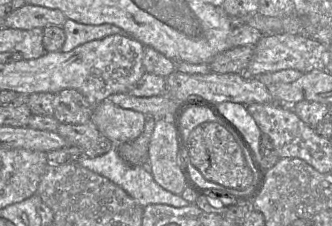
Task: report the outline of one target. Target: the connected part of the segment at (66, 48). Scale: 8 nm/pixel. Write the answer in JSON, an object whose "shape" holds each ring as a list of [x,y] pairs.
{"shape":[[[66,19],[62,27],[65,32],[65,42],[61,49],[63,52],[69,52],[86,42],[113,34],[127,35],[122,29],[112,24],[87,25]]]}

